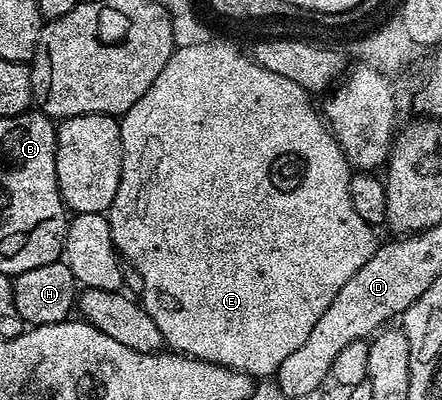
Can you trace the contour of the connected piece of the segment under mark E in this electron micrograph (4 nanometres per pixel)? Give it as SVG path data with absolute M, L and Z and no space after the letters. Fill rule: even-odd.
M213 39L193 47L175 48L168 63L164 63L164 71L156 75L156 83L152 83L152 87L148 87L148 91L144 91L136 103L132 103L128 112L121 114L122 170L120 183L116 187L116 199L112 199L108 210L110 238L128 264L140 271L144 279L140 304L148 315L152 315L152 323L156 323L163 342L173 352L213 365L223 365L255 379L273 378L284 359L288 359L296 347L304 347L308 335L312 335L312 327L316 327L316 319L328 311L332 299L340 295L340 287L344 287L344 283L348 283L348 279L352 279L352 275L356 275L356 271L360 271L360 267L364 267L364 263L368 263L368 259L372 259L378 250L380 238L374 234L377 233L375 226L364 223L364 219L356 215L356 207L352 207L351 163L319 106L317 109L310 101L313 101L311 94L292 83L292 79L284 79L284 75L276 75L268 71L268 67L260 67L249 52L241 53L236 46ZM285 153L302 153L302 161L306 164L302 182L287 193L270 182L270 168L274 160Z

